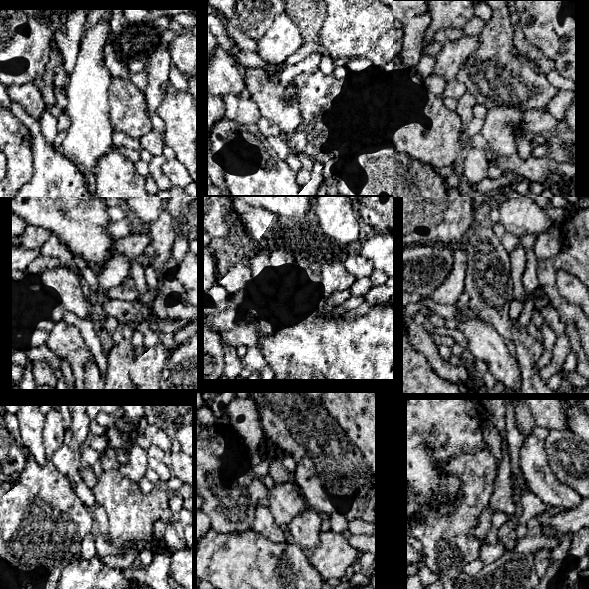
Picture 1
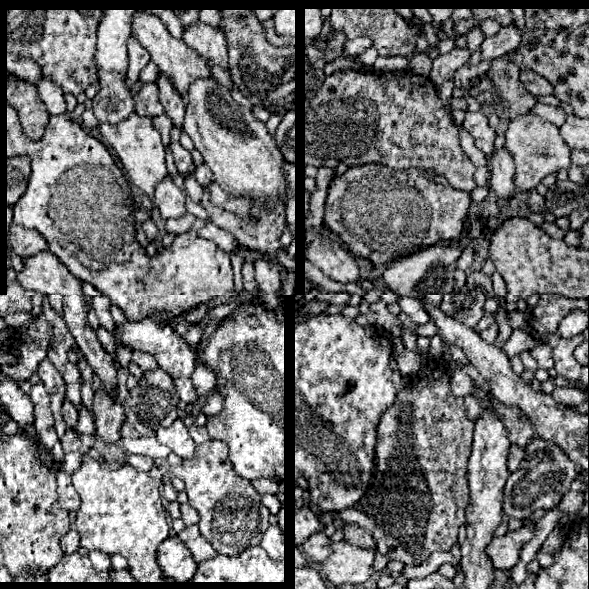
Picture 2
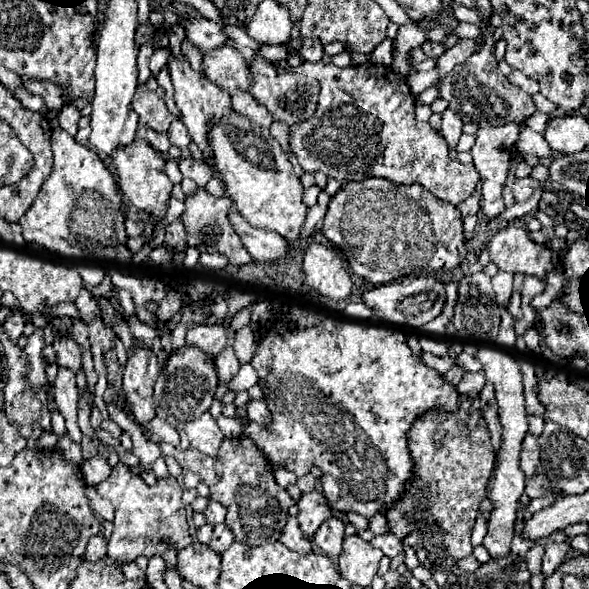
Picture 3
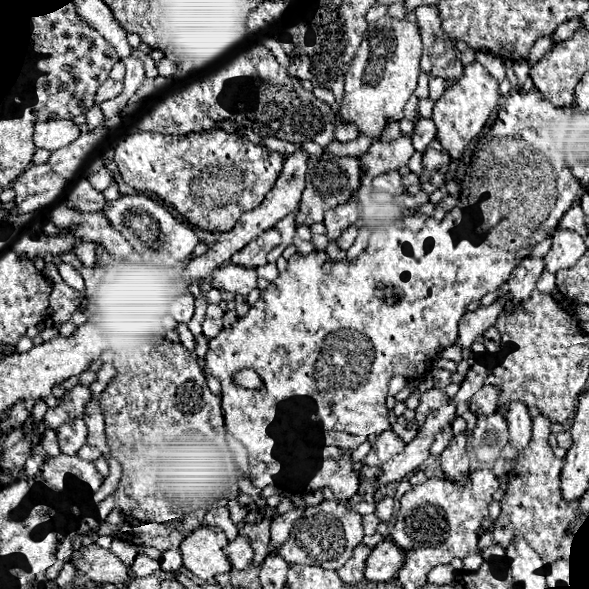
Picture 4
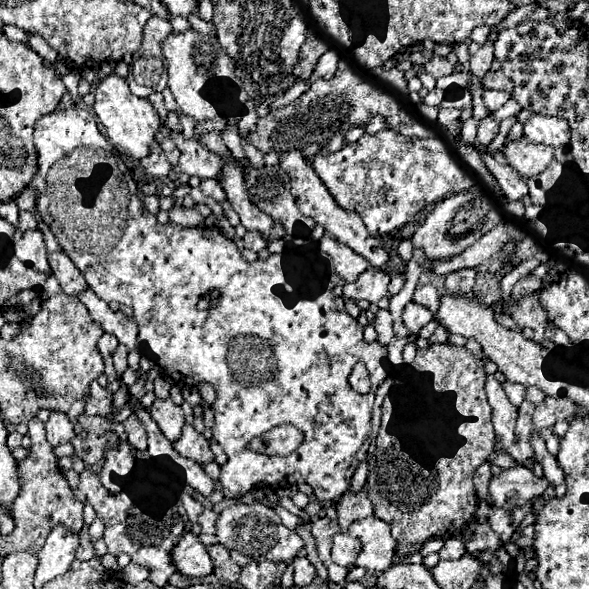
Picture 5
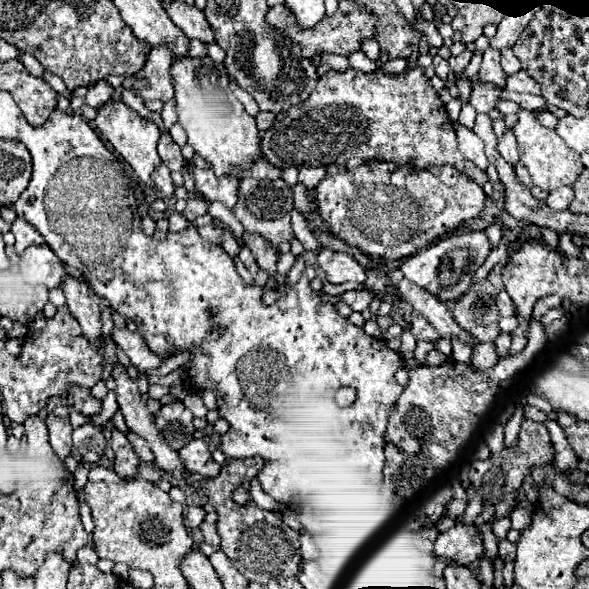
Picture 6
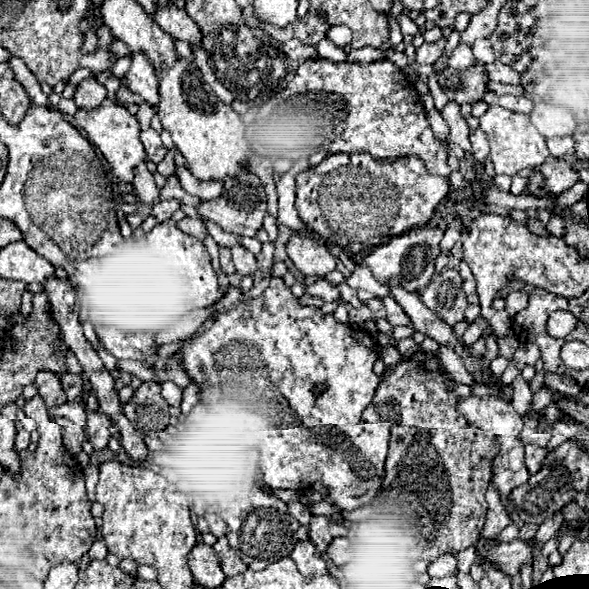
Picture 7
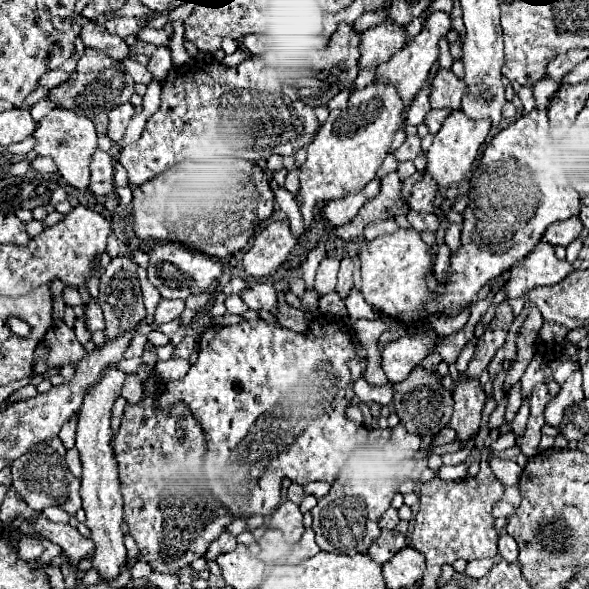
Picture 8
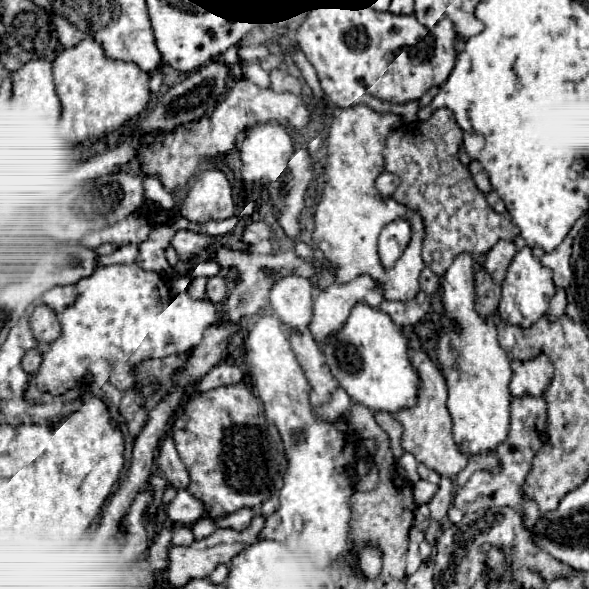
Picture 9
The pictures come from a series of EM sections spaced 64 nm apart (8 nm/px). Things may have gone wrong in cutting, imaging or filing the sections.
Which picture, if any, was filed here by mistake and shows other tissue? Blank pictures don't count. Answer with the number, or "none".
9

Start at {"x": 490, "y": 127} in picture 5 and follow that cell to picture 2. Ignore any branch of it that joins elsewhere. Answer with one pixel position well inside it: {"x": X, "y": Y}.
{"x": 503, "y": 169}

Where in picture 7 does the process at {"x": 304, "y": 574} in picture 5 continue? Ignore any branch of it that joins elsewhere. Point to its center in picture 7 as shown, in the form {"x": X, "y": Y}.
{"x": 309, "y": 563}

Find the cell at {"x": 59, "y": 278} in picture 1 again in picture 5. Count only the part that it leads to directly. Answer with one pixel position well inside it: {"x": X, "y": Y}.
{"x": 31, "y": 249}

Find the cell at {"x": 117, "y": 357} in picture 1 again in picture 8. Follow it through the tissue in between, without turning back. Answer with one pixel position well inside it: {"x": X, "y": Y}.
{"x": 468, "y": 400}

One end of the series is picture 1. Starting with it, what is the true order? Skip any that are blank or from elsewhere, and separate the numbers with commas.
1, 3, 8, 2, 7, 6, 4, 5

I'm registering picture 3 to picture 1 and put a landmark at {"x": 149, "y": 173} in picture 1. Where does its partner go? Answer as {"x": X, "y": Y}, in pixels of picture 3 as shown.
{"x": 171, "y": 171}

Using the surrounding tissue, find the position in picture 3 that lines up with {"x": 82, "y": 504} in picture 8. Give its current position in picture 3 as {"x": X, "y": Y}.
{"x": 523, "y": 493}

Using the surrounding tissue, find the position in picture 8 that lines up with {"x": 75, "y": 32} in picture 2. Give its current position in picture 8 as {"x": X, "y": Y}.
{"x": 519, "y": 23}

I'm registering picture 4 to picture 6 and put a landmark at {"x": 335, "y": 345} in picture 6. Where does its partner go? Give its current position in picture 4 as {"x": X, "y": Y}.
{"x": 267, "y": 330}

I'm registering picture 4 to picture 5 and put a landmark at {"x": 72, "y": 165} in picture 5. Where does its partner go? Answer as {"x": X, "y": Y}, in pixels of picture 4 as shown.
{"x": 526, "y": 159}

